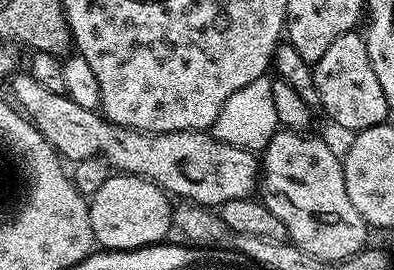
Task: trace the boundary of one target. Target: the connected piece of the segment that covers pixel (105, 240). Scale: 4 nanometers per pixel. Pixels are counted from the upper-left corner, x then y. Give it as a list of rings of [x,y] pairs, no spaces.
[[[112,174],[89,199],[89,218],[94,242],[102,250],[143,248],[144,245],[164,242],[169,236],[169,224],[174,211],[174,206],[169,205],[169,201],[171,202],[170,194],[154,181],[146,181],[144,177],[136,174]]]

